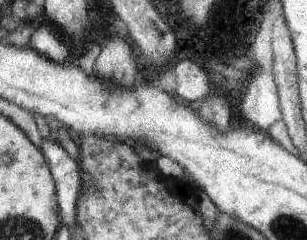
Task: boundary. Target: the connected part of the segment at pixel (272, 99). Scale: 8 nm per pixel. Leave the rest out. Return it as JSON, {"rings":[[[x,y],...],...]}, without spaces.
{"rings":[[[256,63],[240,105],[240,116],[263,132],[268,132],[270,125],[282,119],[278,87],[272,71],[273,64],[261,67]]]}

